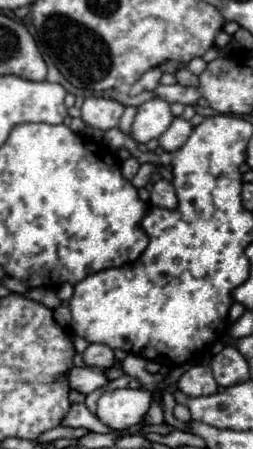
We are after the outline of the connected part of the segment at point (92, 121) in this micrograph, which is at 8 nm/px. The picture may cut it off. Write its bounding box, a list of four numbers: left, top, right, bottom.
[82,98,124,130]

